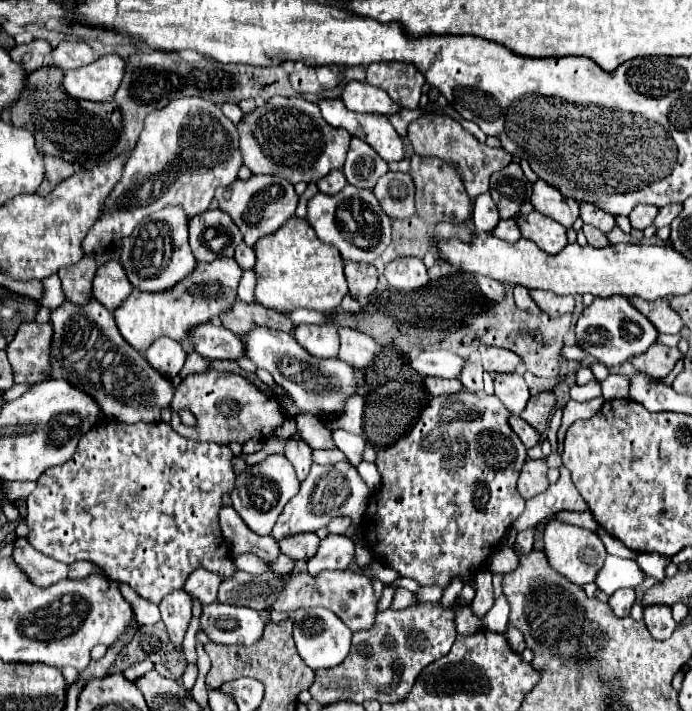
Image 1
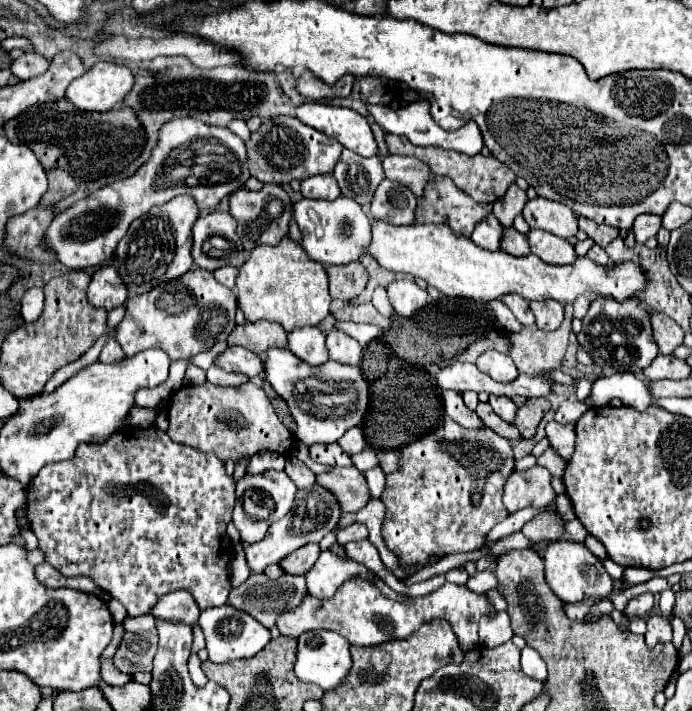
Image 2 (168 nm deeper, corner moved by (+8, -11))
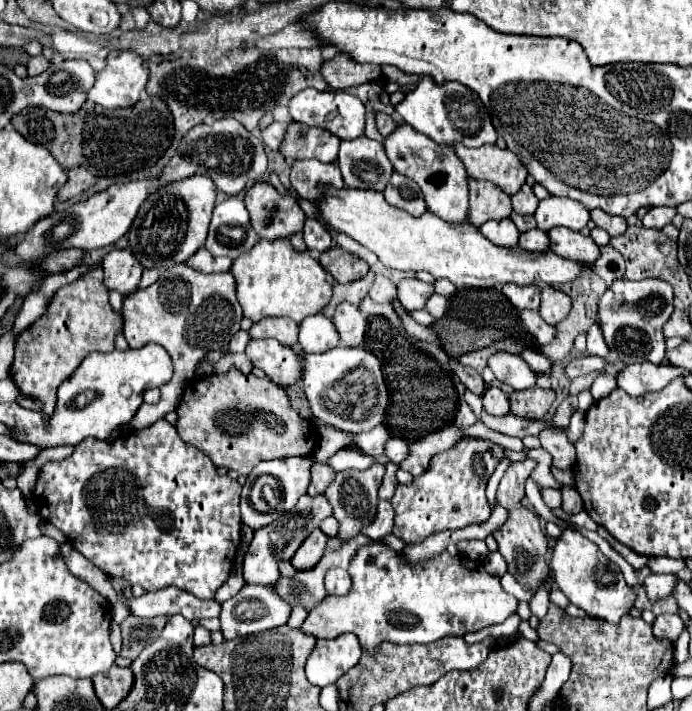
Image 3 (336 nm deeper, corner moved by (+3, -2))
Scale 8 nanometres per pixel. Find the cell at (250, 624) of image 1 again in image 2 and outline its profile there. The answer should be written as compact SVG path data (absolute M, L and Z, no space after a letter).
M229 604L219 606L219 608L203 610L201 616L199 616L199 626L201 626L203 634L205 634L205 642L207 642L207 650L209 650L209 660L211 662L219 662L219 664L221 662L233 662L233 660L255 656L271 640L271 634L269 634L269 630L263 624L253 620L245 612L231 608Z

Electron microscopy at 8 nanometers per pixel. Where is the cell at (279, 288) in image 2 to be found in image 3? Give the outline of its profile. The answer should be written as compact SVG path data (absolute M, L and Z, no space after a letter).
M260 239L252 251L240 255L232 263L230 273L236 279L236 295L244 317L252 319L254 323L264 317L290 317L292 321L300 323L304 317L320 313L332 297L328 273L310 257L308 251L294 251L290 239Z

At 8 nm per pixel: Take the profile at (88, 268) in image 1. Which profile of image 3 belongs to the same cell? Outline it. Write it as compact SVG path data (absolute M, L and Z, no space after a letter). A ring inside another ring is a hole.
M98 265L94 271L90 271L88 275L84 275L82 279L62 287L56 291L48 311L36 321L32 323L30 329L26 329L24 333L20 333L16 337L16 357L14 357L14 363L10 367L10 377L12 381L16 383L18 391L24 395L24 397L34 397L34 399L40 399L42 401L42 413L46 417L50 417L54 413L54 407L56 407L56 391L58 387L70 379L70 375L74 375L74 371L78 369L78 365L82 363L82 359L94 351L100 351L100 353L110 353L114 351L114 339L116 335L120 333L122 329L122 315L116 313L108 301L108 289L102 281L102 267ZM44 335L50 335L48 341L44 341ZM48 345L48 347L46 347Z

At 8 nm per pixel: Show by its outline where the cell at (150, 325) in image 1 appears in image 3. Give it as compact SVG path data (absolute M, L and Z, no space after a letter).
M174 265L166 269L160 279L146 287L136 289L122 301L124 337L130 349L140 349L148 343L162 345L174 361L174 377L162 387L162 399L158 405L142 403L138 415L130 421L134 429L148 427L162 419L168 411L174 411L180 403L186 383L192 379L196 365L210 353L226 345L234 333L240 331L242 309L236 299L234 277L230 273L200 273L186 265Z

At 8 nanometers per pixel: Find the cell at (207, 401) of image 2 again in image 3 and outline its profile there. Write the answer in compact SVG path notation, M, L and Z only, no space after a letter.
M230 369L224 375L210 375L202 379L192 379L182 395L182 403L178 405L178 435L182 441L194 445L196 449L202 449L210 457L214 465L234 469L238 475L248 475L262 459L276 459L276 457L288 457L288 455L312 455L318 431L314 423L308 419L302 419L298 411L292 409L286 389L272 383L268 377L258 379L254 373L240 373L238 369Z

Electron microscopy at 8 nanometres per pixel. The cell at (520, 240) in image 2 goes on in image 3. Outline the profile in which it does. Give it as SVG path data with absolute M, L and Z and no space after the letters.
M530 229L530 231L526 231L526 233L520 235L518 247L526 249L526 251L538 251L538 253L544 253L544 251L550 249L550 245L548 245L548 233L538 231L538 229Z

